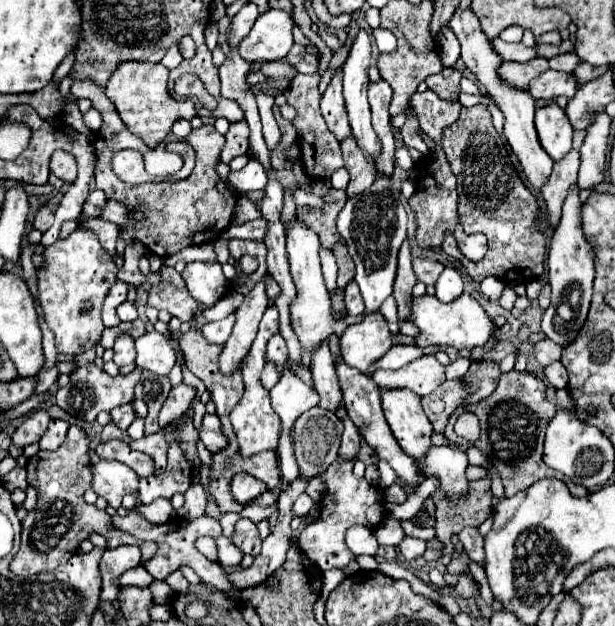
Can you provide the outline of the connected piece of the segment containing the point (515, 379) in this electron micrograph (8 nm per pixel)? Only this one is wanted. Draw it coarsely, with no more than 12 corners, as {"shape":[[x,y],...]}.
{"shape":[[529,371],[501,373],[495,393],[469,405],[475,445],[505,497],[545,477],[589,495],[541,459],[555,405]]}

